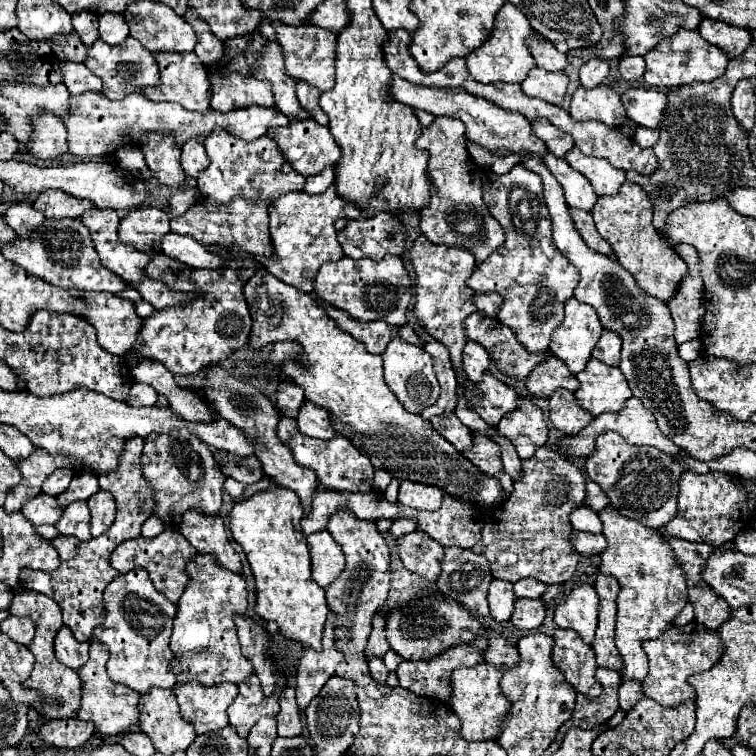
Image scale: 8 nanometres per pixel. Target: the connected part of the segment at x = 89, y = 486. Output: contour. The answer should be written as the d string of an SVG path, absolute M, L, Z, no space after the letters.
M77 474L71 484L67 486L65 492L61 492L61 496L57 498L59 504L65 508L75 500L87 500L89 496L93 496L95 492L99 492L99 484L97 484L97 476L95 474Z

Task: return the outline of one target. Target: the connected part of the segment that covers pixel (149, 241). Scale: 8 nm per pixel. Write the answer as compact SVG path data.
M159 208L129 210L119 224L119 240L153 256L159 252L163 236L169 232L169 214Z

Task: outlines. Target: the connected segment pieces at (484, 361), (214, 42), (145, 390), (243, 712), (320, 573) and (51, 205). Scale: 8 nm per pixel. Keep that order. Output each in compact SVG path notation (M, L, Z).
M469 342L463 350L463 368L467 378L473 384L479 384L483 380L483 374L489 370L489 356L487 350L481 344Z
M191 8L187 10L185 20L189 20L189 24L193 24L193 30L197 34L195 54L199 56L199 62L203 66L211 66L217 60L221 60L221 56L223 56L223 42L217 36L211 36L211 30L207 28L207 24L203 24L201 20L195 20L191 16Z
M135 382L131 386L129 398L127 398L127 404L129 406L143 408L143 406L155 406L155 402L157 402L157 392L151 386L141 384L141 382Z
M255 672L239 682L239 694L233 700L233 704L227 708L229 724L237 728L239 736L247 738L249 730L255 726L255 722L261 716L277 716L279 714L279 702L277 696L283 688L277 688L273 696L265 696L259 686L259 678Z
M325 530L317 534L309 534L307 546L311 552L313 580L325 588L339 576L339 572L345 566L343 550L339 548L339 544L335 544L335 540L331 540L331 534L327 534Z
M45 190L37 196L35 208L45 214L45 218L81 218L85 210L91 210L93 204L89 200L75 200L65 192Z

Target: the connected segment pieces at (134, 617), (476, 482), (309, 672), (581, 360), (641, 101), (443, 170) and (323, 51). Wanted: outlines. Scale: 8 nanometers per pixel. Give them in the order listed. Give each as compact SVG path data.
M135 568L127 574L117 576L103 592L105 620L95 628L93 636L103 642L111 658L107 662L107 672L113 682L125 684L137 692L147 692L147 688L173 688L175 674L171 672L171 660L175 658L169 648L171 626L175 618L175 604L167 600L151 584L147 570Z
M261 268L245 284L245 298L253 318L249 346L261 350L275 342L297 342L301 354L297 358L287 358L281 364L281 372L305 390L305 400L311 400L329 412L335 432L343 434L363 456L367 456L373 468L387 470L397 480L439 486L451 496L463 496L481 506L495 506L503 500L499 482L479 472L439 432L435 432L427 420L409 414L397 402L383 380L381 356L367 352L365 344L359 344L351 334L339 330L313 294L299 292Z
M329 616L323 632L323 650L315 652L311 648L305 650L299 670L297 670L297 706L299 714L305 714L309 702L321 692L323 684L335 674L335 666L343 660L343 654L333 644L333 624L335 616Z
M569 298L565 302L565 320L553 332L549 350L561 358L573 374L577 374L591 358L602 331L595 308L579 302L577 298Z
M629 88L621 94L621 102L625 106L627 118L631 118L637 126L657 128L667 96L653 88Z
M437 116L431 126L421 130L419 138L419 148L425 148L429 152L429 166L427 166L427 176L431 180L431 200L425 210L421 210L421 232L427 236L429 242L433 244L455 244L455 246L465 246L469 248L477 264L481 264L493 250L497 250L505 242L505 232L503 228L495 222L495 218L489 214L483 198L481 198L481 168L469 158L467 144L465 144L465 128L459 118L449 118L449 116Z
M279 20L273 22L273 28L277 32L277 42L281 44L283 58L285 58L285 72L295 82L307 82L309 86L317 88L319 92L327 92L335 84L335 46L337 36L333 32L325 32L319 26L301 24L301 26L289 26Z

